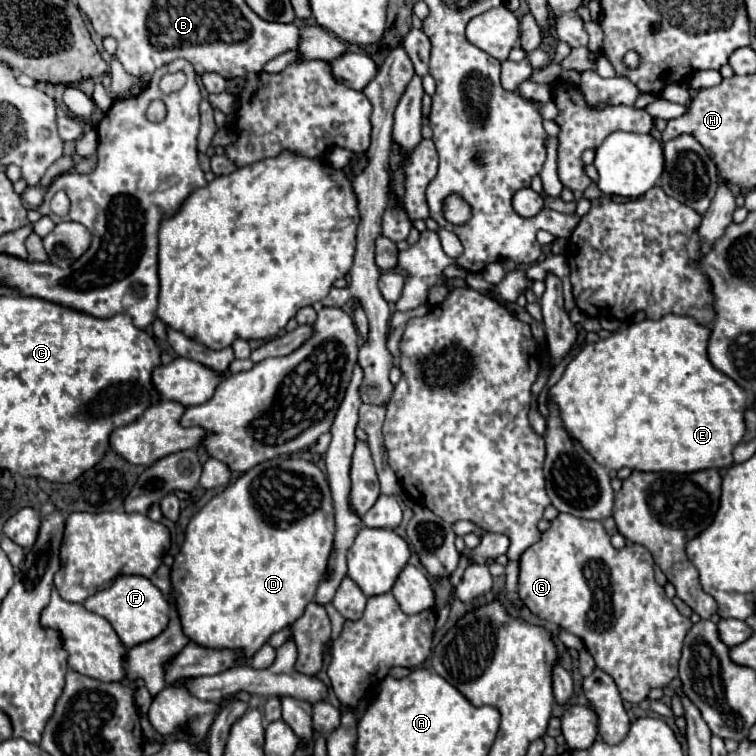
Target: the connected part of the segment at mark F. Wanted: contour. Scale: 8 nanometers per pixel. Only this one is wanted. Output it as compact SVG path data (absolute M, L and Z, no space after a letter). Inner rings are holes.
M119 576L107 590L101 590L85 600L85 608L107 618L127 648L159 636L169 622L169 602L143 576Z

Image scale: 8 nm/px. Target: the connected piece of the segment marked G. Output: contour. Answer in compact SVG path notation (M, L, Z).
M559 514L559 516L551 522L551 528L549 528L547 532L543 532L541 542L537 542L537 544L533 544L529 550L525 550L525 554L521 556L519 564L521 564L521 570L519 570L519 586L517 586L517 590L519 590L519 598L525 602L525 606L527 606L533 614L537 614L539 618L551 620L551 622L559 624L563 630L567 630L567 632L579 636L579 638L585 642L585 646L587 646L587 650L591 652L591 656L595 658L597 668L601 668L603 672L607 672L607 674L615 680L615 684L617 684L619 694L621 694L623 700L627 700L627 702L631 702L631 704L639 704L641 700L647 698L647 694L649 694L651 688L665 688L665 686L669 686L671 680L677 676L677 662L679 662L679 658L681 658L683 638L685 638L685 634L687 634L687 630L689 630L689 626L691 626L691 620L679 614L679 610L675 608L675 604L665 596L663 586L659 586L659 584L655 582L655 578L653 578L653 556L649 554L649 550L645 550L645 548L639 546L639 544L627 544L625 548L615 550L615 548L611 546L611 542L609 542L609 534L607 534L605 528L601 526L601 522L577 518L577 516L573 516L573 514Z

